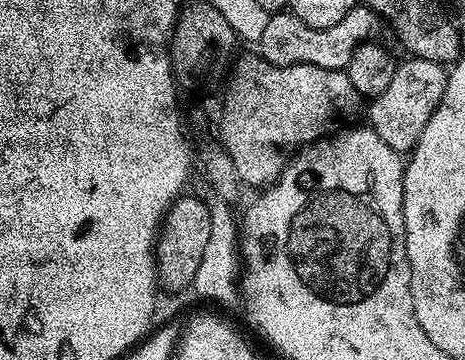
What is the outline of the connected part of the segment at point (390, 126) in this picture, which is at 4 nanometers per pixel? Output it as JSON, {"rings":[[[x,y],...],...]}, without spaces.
{"rings":[[[408,56],[406,60],[396,64],[389,88],[370,102],[370,128],[375,129],[377,135],[381,135],[381,139],[385,139],[385,143],[389,143],[389,147],[400,155],[410,154],[421,139],[425,125],[441,103],[441,95],[445,95],[448,75],[448,70],[435,61],[413,56]]]}

